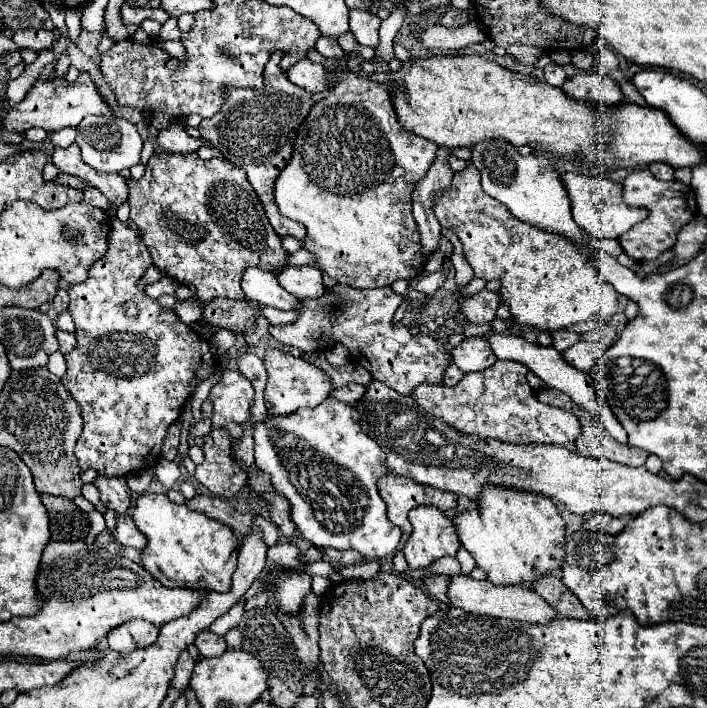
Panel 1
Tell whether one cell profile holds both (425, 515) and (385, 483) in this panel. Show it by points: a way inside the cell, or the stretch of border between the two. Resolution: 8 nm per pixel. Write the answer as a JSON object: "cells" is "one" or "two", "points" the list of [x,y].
{"cells":"two","points":[[408,537],[410,537],[410,534],[413,530],[408,518],[409,513],[413,509],[416,509],[420,506],[434,506],[434,508],[444,511]]}

